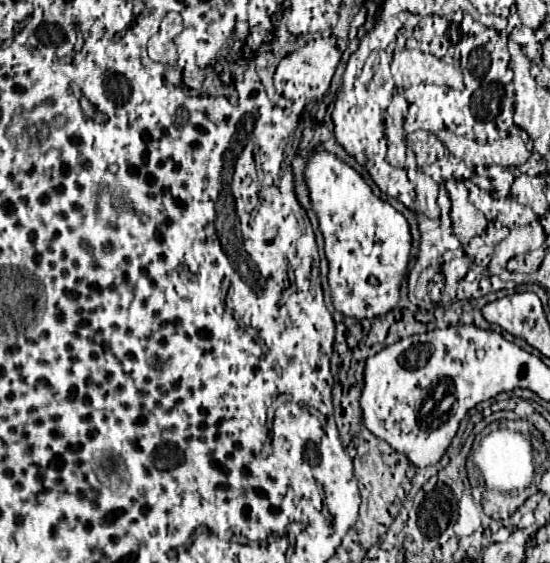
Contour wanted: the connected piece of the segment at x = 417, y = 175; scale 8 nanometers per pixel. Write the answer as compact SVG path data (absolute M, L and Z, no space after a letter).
M420 168L408 169L407 176L415 188L416 199L420 212L430 219L440 216L440 207L437 204L439 187L430 176Z

